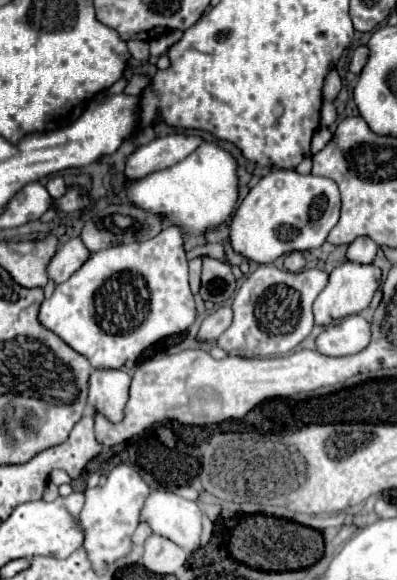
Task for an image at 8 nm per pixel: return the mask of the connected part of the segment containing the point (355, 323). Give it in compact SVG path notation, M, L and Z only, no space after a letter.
M348 316L316 338L316 350L326 356L350 356L364 350L368 342L370 324L362 316Z

